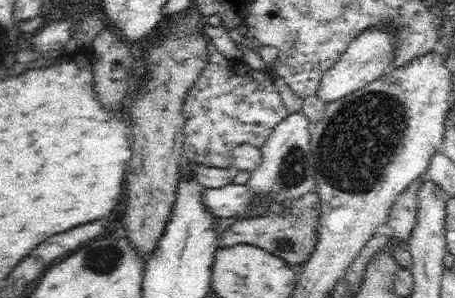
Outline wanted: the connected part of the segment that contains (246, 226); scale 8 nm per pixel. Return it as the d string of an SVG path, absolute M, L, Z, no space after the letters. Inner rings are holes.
M309 192L283 210L277 208L269 214L235 219L229 228L226 228L225 235L220 240L220 247L231 248L237 244L249 244L280 256L291 265L304 264L318 244L319 202L318 192Z

